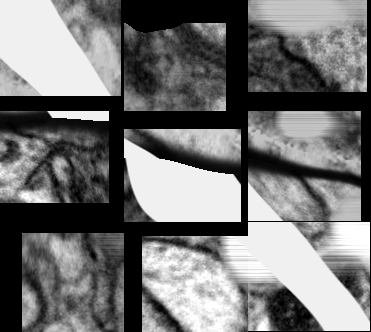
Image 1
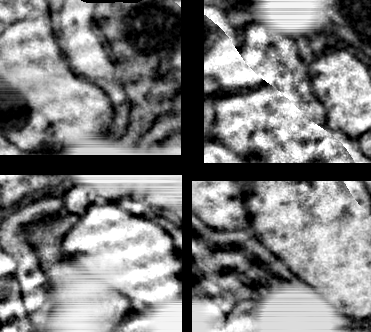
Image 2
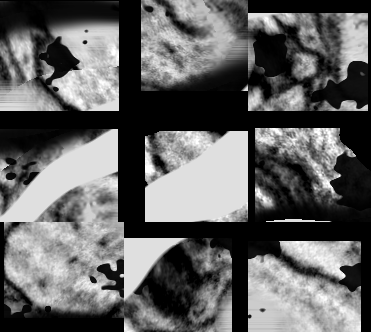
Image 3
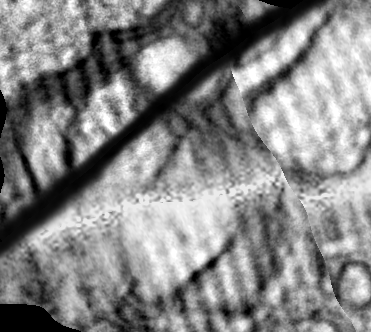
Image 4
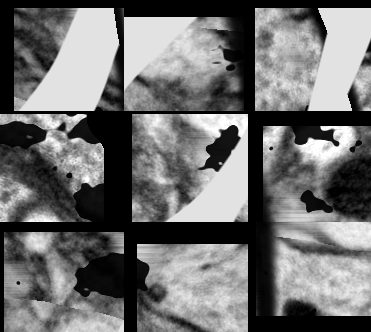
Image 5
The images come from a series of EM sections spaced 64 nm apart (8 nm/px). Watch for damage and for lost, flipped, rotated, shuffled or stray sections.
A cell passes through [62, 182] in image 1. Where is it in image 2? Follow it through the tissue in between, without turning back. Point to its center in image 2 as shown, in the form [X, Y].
[76, 200]

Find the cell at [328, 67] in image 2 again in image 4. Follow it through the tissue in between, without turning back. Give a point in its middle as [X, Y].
[45, 135]

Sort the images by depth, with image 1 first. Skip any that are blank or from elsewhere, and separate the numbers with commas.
1, 4, 3, 5, 2

